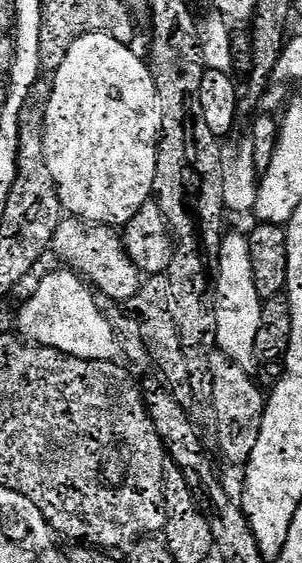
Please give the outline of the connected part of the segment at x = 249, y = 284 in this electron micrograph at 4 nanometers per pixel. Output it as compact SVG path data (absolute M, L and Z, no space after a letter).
M238 231L223 234L216 278L214 280L216 301L216 341L219 352L231 359L245 371L253 372L256 367L256 333L260 333L260 313L263 300L256 293L256 281L252 277L252 253L250 241Z

